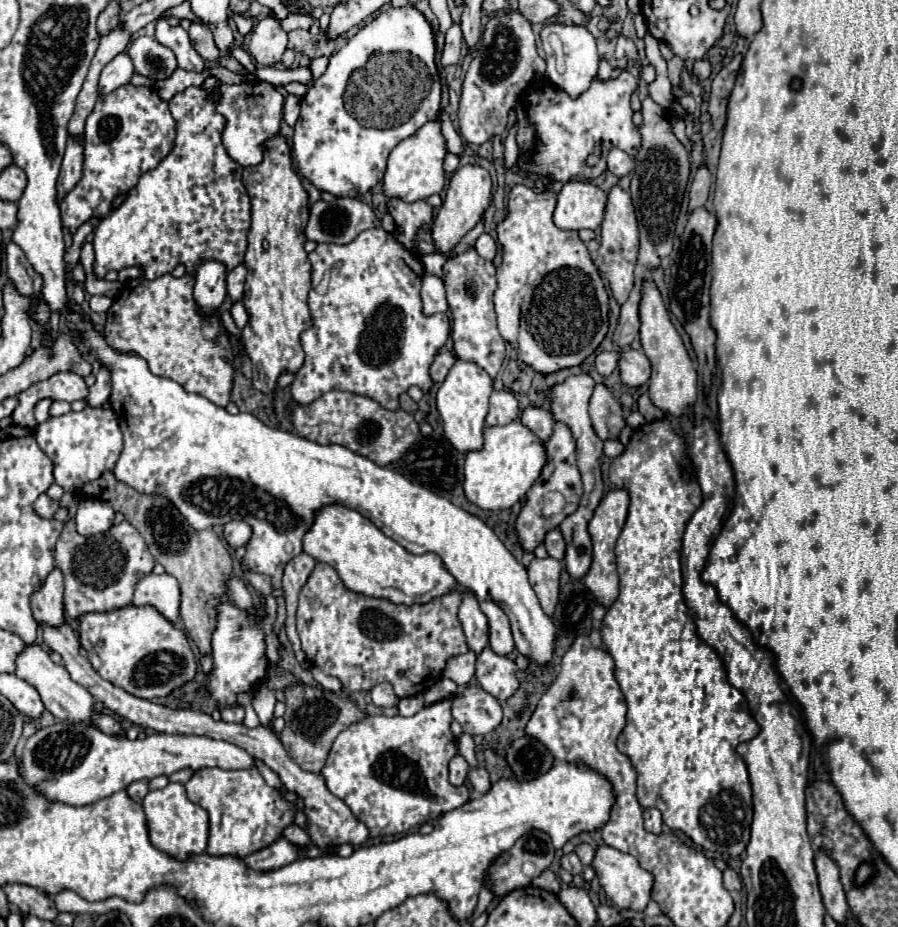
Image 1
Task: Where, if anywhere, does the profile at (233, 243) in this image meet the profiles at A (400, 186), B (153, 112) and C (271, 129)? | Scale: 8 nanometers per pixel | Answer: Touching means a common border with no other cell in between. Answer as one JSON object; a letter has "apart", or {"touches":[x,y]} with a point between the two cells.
{"A":"apart","B":{"touches":[166,154]},"C":{"touches":[224,126]}}

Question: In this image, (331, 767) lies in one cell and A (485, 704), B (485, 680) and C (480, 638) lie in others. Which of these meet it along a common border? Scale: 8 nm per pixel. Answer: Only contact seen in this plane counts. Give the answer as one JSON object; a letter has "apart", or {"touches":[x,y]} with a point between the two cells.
{"A":{"touches":[451,709]},"B":"apart","C":"apart"}

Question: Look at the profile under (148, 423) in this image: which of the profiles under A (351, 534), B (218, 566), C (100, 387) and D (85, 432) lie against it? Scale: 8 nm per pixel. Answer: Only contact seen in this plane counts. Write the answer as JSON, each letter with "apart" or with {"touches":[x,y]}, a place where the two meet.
{"A":{"touches":[385,534]},"B":{"touches":[168,499]},"C":{"touches":[110,379]},"D":{"touches":[121,436]}}

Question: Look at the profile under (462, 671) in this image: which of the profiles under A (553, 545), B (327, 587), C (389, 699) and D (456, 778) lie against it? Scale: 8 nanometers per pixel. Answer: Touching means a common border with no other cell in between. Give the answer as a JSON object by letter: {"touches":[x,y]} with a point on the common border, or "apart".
{"A":"apart","B":{"touches":[450,658]},"C":"apart","D":"apart"}

